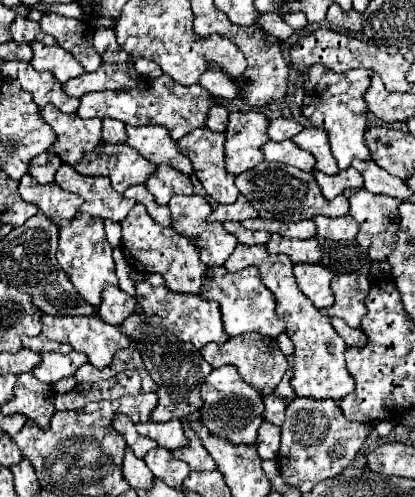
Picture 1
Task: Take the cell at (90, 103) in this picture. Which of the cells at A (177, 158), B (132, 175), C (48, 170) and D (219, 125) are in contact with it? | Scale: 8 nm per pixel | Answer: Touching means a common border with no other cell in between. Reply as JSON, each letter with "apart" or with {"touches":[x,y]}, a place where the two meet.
{"A":{"touches":[158,125]},"B":"apart","C":"apart","D":{"touches":[208,110]}}

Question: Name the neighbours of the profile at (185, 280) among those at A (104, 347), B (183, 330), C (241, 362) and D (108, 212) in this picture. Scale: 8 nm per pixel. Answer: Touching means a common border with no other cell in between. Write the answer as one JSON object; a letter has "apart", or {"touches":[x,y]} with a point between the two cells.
{"A":"apart","B":{"touches":[181,291]},"C":"apart","D":{"touches":[128,212]}}

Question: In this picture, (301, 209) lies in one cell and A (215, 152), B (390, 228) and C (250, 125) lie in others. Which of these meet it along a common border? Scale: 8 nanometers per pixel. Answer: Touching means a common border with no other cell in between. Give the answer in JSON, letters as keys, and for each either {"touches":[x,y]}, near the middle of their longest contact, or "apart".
{"A":{"touches":[236,186]},"B":{"touches":[348,201]},"C":{"touches":[250,170]}}

